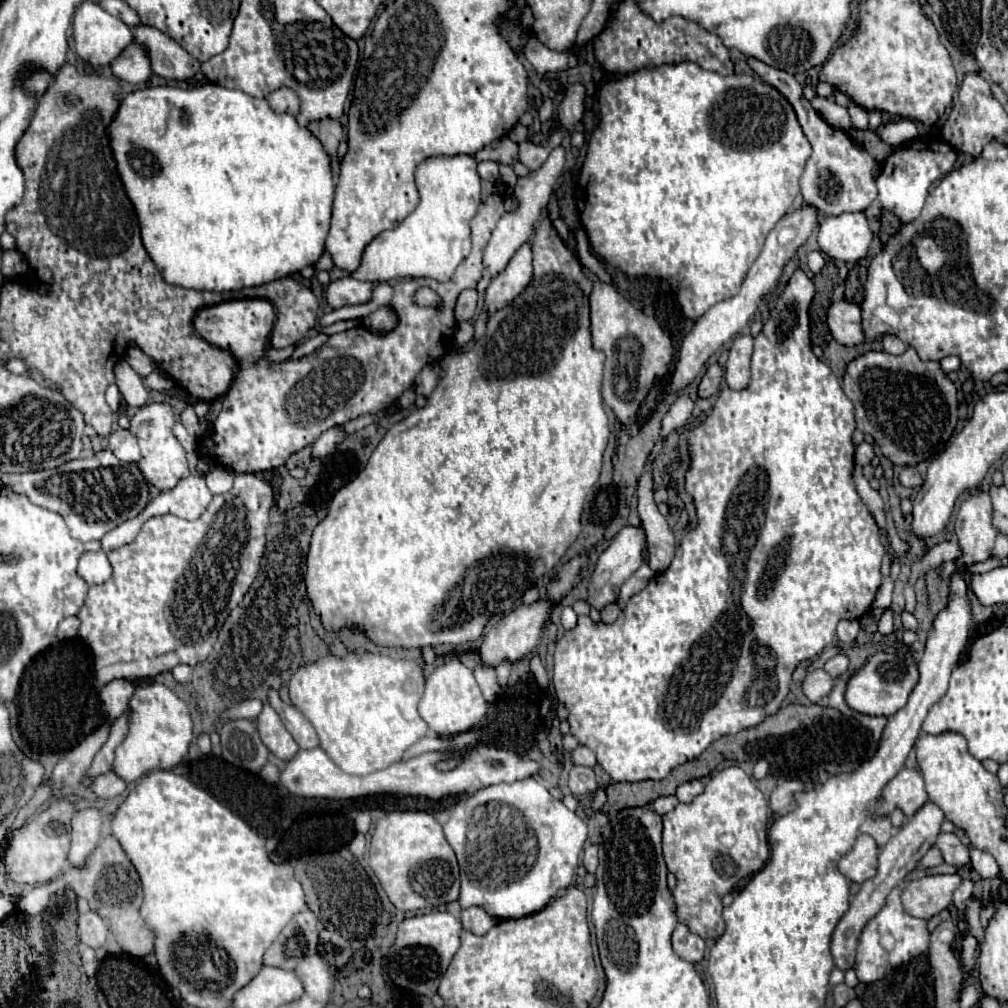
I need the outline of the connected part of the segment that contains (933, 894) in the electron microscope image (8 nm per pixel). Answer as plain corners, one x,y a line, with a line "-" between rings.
937,874
913,880
901,890
903,908
915,918
929,920
949,908
951,896
959,884
959,874

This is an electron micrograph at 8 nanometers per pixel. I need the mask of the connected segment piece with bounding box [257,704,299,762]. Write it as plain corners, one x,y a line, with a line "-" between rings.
265,704
263,712
257,718
257,728
259,728
259,736
263,738
263,744
283,762
287,762
287,758
293,758
299,752
297,742
293,740
293,736
287,732
287,728
283,726
279,714

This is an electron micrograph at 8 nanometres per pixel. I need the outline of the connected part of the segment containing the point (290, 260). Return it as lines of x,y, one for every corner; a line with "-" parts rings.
217,84
193,86
189,90
171,88
171,86
143,88
121,100
119,112
113,124
109,126
109,134
123,186
139,216
143,246
147,248
155,266
161,270
165,282
193,290
213,290
213,292
241,290
297,274
299,270
303,270
305,266
313,266
321,258
325,236
329,232
331,202
335,196
331,158
323,150
323,146
319,146
319,140
307,128
297,124
295,116
275,112
265,98
253,98
243,90
223,88

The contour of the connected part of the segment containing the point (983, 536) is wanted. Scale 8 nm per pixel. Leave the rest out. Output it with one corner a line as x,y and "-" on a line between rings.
973,490
967,500
961,502
955,534
963,548
959,564
987,560
991,556
999,530
993,526
993,502
987,490

